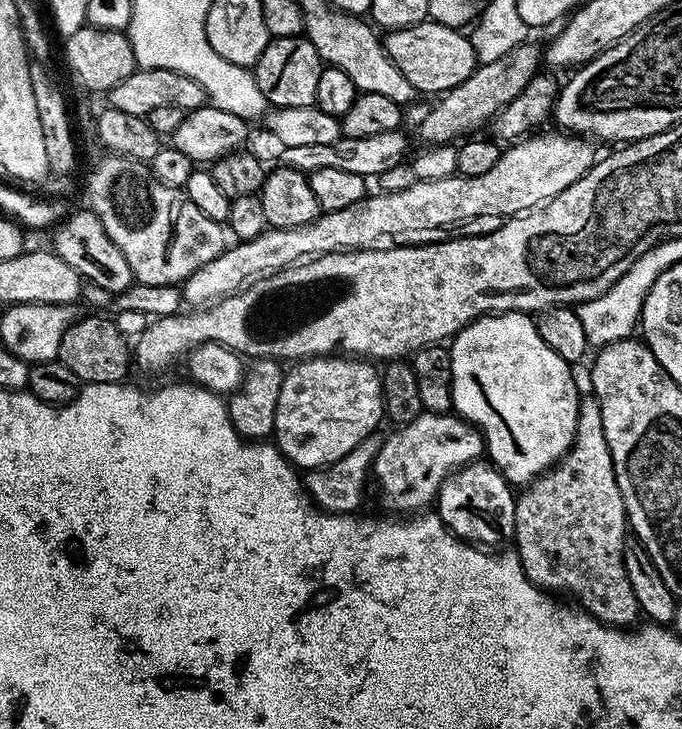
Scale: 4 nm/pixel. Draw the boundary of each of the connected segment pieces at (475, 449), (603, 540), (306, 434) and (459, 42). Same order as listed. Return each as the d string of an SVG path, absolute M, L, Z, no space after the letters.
M425 412L414 418L408 424L399 425L387 437L383 437L380 449L376 455L374 465L374 480L384 489L380 496L392 514L416 514L433 503L446 477L451 476L458 468L464 468L473 460L481 459L485 455L486 445L484 435L477 430L469 420L464 420L452 412Z
M588 394L580 402L572 449L560 459L559 464L536 477L516 497L514 551L522 562L524 575L537 588L549 594L569 592L576 599L573 601L595 620L610 624L613 628L627 629L635 625L642 616L634 598L634 590L630 590L630 578L626 576L624 550L629 540L628 515L624 509L624 499L618 490L618 478L614 474L606 430L602 428L602 410L595 395Z
M333 354L301 360L285 371L274 414L274 443L297 469L315 470L338 462L377 431L386 415L383 382L376 368L364 358Z
M431 18L409 28L391 29L382 43L394 66L402 70L406 82L410 82L410 86L414 86L420 94L449 92L451 88L466 82L466 78L470 78L472 71L478 67L471 39L461 29L440 24Z

